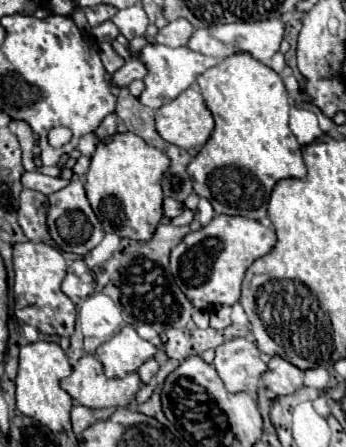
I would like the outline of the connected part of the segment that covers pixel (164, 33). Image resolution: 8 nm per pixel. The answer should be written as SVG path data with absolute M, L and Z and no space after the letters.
M177 18L159 30L159 34L155 36L155 42L171 48L179 48L187 44L191 34L193 34L193 26L185 18Z

